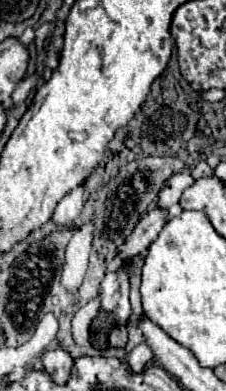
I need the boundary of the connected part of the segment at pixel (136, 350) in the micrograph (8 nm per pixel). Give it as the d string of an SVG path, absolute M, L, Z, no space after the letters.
M145 343L133 347L133 349L129 351L129 355L127 355L127 363L129 363L129 367L131 367L135 373L141 373L141 371L147 367L149 361L153 361L153 353L149 351L149 347L147 347Z

